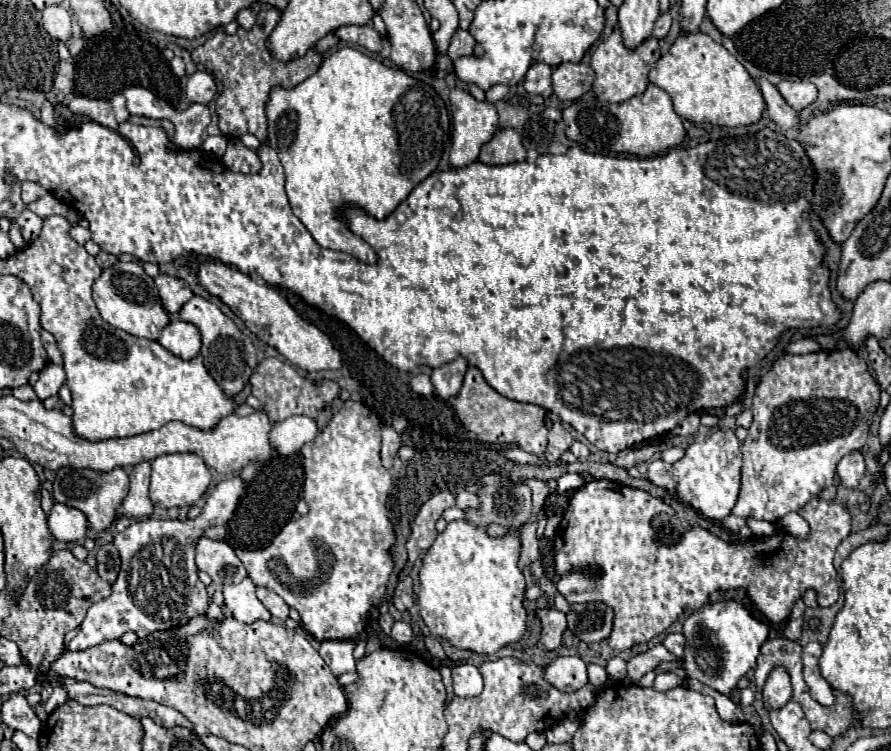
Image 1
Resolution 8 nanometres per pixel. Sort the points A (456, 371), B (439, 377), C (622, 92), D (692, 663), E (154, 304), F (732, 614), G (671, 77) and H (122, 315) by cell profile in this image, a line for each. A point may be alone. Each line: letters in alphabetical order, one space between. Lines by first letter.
A B
C
D F
E H
G

